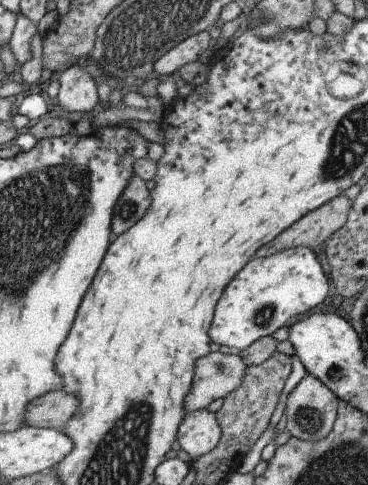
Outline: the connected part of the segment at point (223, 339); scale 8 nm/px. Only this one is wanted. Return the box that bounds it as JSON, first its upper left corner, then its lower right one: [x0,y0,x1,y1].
[210,246,328,349]

